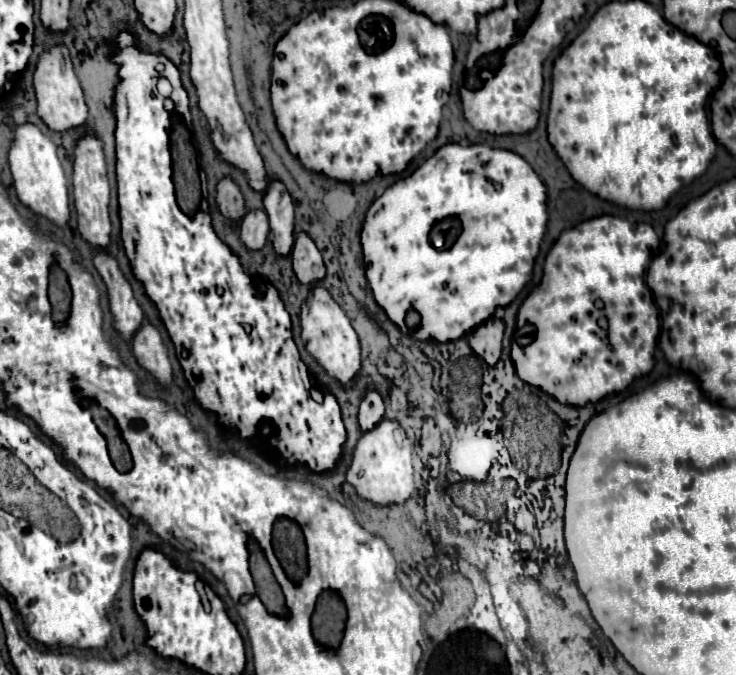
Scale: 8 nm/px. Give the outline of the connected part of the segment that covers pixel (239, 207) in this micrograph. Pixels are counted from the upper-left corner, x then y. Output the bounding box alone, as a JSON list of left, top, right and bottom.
[216,176,246,222]

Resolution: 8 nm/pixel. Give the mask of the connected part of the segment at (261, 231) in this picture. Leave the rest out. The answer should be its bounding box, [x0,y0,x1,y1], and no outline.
[240,210,270,248]

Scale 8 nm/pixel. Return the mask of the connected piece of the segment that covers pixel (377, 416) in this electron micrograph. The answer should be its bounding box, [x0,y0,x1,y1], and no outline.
[360,390,384,430]

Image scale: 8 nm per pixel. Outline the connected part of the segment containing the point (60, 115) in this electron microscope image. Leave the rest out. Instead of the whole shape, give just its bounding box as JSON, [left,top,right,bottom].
[34,44,88,130]

